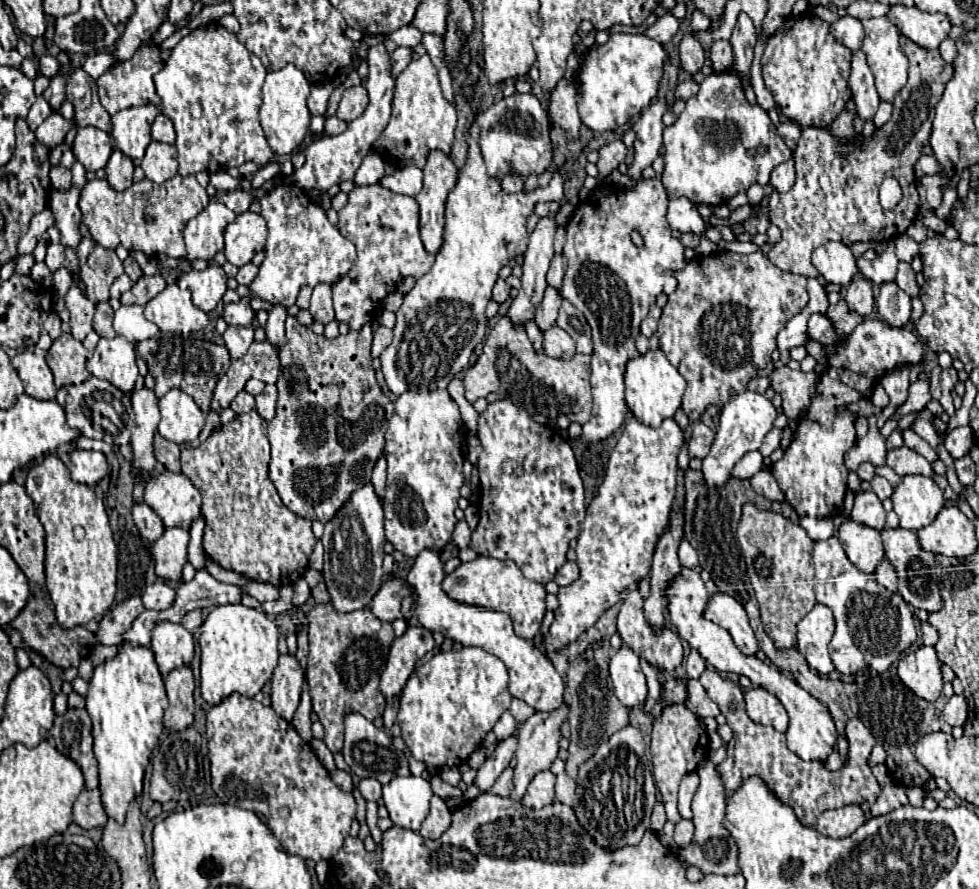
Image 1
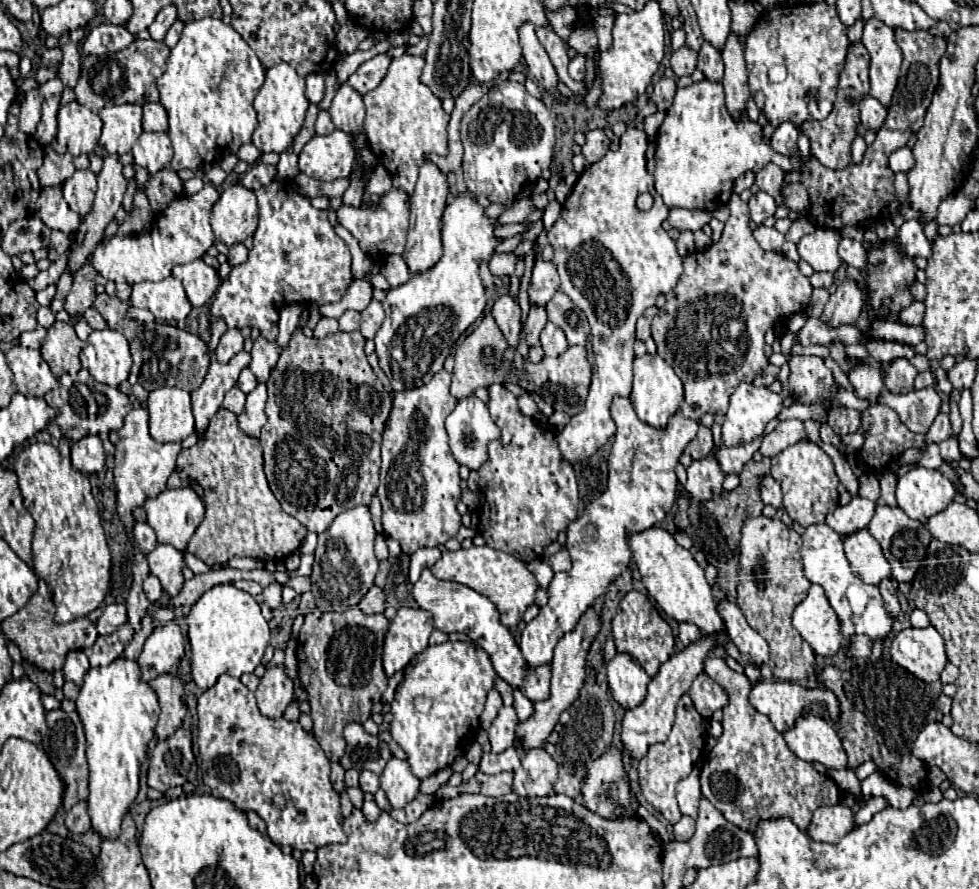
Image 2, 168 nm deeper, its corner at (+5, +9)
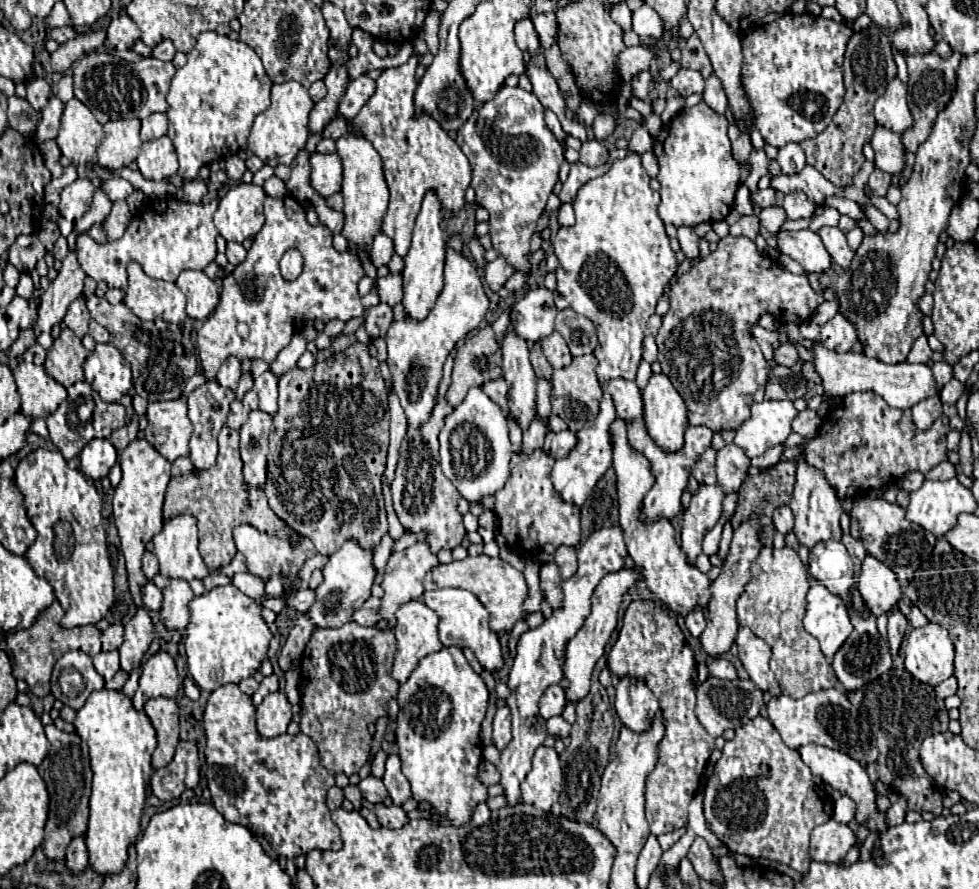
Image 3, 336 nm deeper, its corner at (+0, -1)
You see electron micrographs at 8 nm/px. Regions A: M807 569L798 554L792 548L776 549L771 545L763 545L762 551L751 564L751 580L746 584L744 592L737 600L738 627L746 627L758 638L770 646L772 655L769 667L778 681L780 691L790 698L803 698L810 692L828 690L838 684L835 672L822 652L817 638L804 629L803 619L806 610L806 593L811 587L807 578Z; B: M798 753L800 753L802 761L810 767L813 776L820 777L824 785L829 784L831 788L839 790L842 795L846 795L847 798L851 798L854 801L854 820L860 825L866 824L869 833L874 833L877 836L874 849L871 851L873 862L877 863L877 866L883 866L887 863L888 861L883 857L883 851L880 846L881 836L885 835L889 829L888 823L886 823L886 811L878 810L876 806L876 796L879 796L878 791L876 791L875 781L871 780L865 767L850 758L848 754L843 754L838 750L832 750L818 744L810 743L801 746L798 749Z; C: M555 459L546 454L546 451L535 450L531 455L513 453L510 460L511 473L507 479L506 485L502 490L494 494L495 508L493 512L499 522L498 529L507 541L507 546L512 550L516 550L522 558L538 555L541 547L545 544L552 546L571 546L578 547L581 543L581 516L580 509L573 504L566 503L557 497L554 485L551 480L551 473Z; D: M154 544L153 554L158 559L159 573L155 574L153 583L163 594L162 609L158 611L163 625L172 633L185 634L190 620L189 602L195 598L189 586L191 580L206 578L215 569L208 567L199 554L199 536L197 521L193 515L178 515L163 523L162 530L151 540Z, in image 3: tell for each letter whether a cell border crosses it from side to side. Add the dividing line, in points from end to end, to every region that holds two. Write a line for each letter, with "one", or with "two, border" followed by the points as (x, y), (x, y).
A: one
B: one
C: one
D: two, border (159, 573), (167, 577), (185, 579), (188, 582)

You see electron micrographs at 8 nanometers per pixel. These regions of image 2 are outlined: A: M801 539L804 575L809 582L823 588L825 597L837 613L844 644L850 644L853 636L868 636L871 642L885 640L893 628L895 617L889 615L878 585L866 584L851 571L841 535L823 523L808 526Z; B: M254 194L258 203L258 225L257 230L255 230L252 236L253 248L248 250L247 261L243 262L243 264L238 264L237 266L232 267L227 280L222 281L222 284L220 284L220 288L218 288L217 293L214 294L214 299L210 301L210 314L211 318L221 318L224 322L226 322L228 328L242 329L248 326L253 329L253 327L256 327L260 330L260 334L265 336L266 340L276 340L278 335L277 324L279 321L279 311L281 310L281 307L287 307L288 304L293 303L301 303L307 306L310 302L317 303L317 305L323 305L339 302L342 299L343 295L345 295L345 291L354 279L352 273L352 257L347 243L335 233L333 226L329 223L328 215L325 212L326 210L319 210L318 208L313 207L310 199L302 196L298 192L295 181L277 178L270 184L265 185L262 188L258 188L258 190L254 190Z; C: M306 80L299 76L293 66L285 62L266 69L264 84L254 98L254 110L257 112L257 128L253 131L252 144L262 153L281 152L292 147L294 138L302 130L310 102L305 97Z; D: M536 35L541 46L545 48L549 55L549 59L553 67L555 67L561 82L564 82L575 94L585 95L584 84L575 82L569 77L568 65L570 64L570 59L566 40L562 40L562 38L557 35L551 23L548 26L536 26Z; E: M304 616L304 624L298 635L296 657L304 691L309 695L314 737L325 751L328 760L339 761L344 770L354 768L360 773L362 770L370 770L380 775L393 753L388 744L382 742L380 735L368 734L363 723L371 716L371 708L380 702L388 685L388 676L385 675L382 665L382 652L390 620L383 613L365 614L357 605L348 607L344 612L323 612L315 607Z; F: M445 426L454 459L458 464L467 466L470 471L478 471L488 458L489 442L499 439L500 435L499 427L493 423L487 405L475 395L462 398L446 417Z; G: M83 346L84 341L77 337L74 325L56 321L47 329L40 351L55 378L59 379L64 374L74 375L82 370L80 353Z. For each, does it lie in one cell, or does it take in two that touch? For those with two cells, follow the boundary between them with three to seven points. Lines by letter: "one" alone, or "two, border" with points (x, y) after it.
A: one
B: one
C: one
D: one
E: two, border (362, 723), (359, 721), (349, 721), (343, 727), (345, 751), (339, 760)
F: one
G: one

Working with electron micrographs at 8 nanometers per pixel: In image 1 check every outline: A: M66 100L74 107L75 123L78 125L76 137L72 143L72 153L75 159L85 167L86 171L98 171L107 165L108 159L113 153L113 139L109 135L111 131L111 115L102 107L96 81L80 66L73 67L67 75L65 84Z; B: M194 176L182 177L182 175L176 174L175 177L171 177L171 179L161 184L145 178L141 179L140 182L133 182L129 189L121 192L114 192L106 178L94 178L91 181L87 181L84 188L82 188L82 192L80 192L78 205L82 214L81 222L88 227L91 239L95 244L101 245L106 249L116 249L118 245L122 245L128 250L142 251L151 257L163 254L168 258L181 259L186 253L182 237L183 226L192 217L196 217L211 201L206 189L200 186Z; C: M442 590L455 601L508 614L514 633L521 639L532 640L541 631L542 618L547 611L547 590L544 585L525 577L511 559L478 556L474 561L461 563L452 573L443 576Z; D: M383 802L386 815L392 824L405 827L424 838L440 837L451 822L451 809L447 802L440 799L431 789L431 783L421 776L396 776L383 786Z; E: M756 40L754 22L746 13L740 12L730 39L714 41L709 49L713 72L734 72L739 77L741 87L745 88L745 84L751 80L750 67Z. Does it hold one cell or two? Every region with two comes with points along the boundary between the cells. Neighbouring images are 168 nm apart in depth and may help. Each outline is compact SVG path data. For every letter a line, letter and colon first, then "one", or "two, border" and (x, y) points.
A: two, border (78, 127), (81, 125), (96, 126), (108, 134)
B: one
C: one
D: two, border (434, 794), (429, 799), (428, 811), (421, 820), (417, 831)
E: two, border (729, 40), (732, 51), (730, 70)

